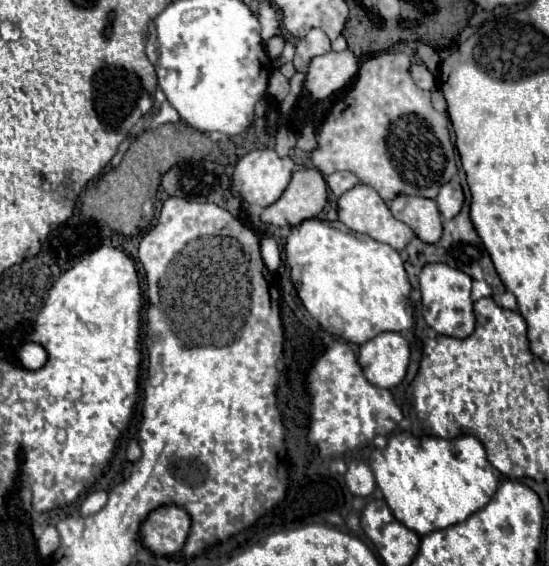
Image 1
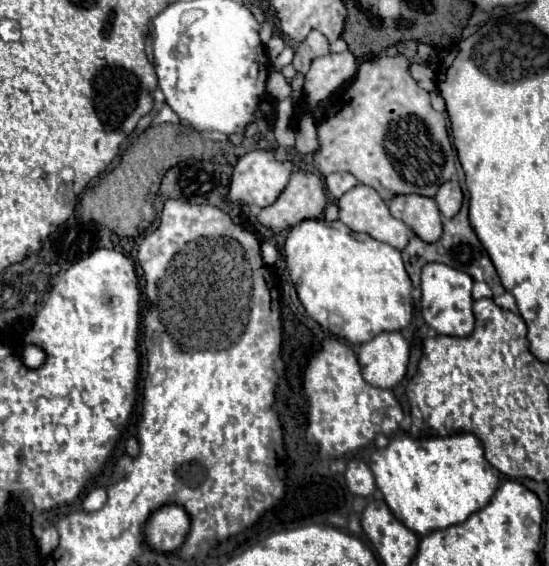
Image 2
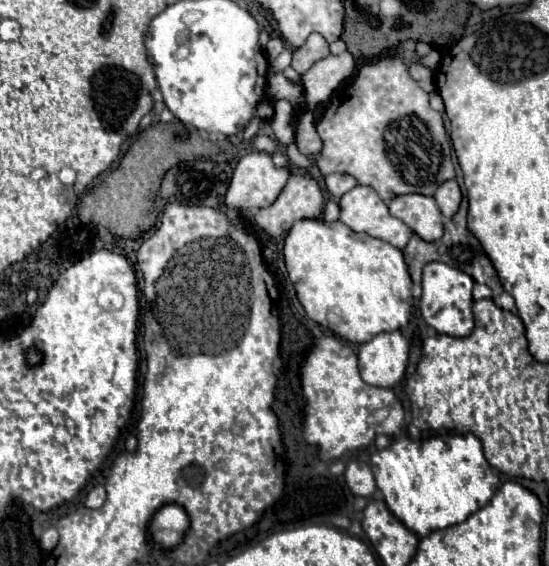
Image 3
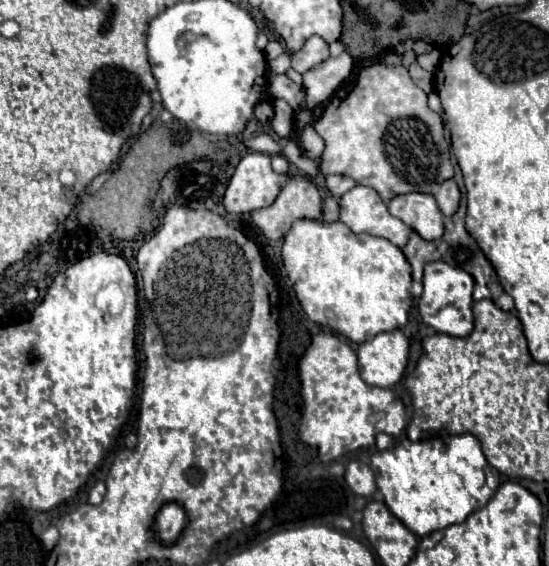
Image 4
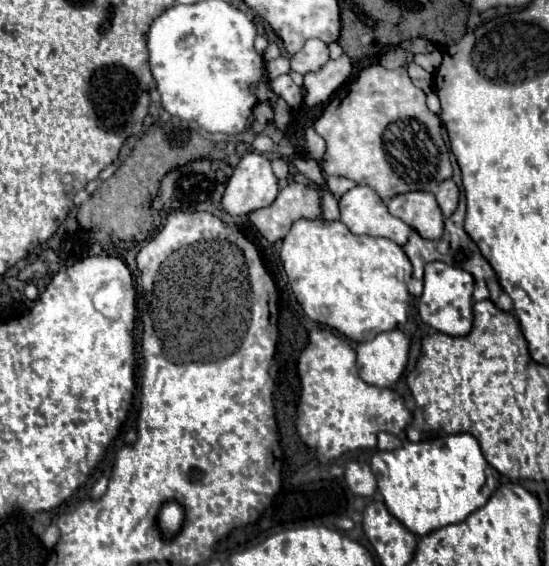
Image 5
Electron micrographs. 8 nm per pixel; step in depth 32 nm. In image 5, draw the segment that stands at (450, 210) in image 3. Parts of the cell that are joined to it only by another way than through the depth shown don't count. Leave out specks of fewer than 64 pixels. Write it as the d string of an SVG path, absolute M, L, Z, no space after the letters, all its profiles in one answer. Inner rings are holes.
M444 180L444 182L440 184L440 188L438 188L438 192L436 192L436 200L438 200L444 216L450 216L450 214L456 210L456 206L458 206L458 196L460 196L458 186L456 186L452 180Z

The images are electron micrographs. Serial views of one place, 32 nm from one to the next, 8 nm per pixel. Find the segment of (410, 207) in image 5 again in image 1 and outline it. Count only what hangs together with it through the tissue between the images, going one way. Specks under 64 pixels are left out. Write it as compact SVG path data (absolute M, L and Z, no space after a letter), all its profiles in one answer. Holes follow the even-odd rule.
M396 196L390 204L390 212L410 226L422 242L434 244L440 240L442 216L434 200L422 196Z

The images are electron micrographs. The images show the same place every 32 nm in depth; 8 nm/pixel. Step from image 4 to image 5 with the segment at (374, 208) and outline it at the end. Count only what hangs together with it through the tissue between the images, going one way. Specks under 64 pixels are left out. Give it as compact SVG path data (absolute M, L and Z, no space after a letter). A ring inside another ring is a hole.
M354 186L340 198L342 222L352 234L368 234L390 238L398 246L404 246L410 236L410 226L392 216L386 204L370 186Z

